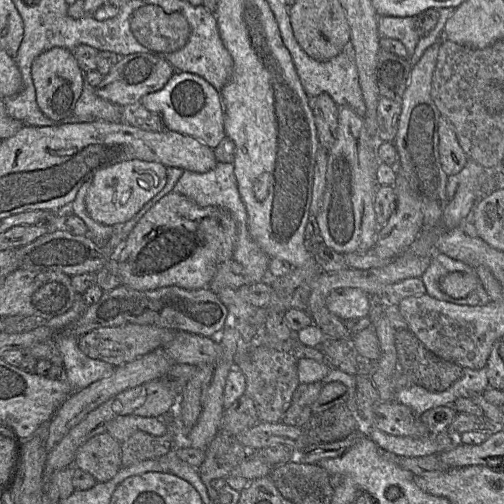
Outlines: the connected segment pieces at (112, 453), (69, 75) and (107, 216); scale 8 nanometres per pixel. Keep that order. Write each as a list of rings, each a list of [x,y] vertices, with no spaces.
[[[108,432],[96,435],[76,452],[74,467],[92,475],[98,483],[111,480],[121,469],[121,443]]]
[[[53,47],[38,55],[31,66],[31,77],[36,92],[36,101],[45,116],[60,121],[72,115],[76,102],[82,94],[84,72],[78,65],[72,51]]]
[[[128,160],[97,171],[90,181],[85,197],[90,217],[108,226],[123,225],[165,187],[167,167],[159,162]]]

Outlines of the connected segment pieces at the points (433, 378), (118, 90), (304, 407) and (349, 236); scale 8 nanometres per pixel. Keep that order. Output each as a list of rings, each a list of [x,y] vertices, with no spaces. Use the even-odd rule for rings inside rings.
[[[407,329],[395,332],[398,369],[407,376],[408,385],[431,392],[444,392],[462,375],[462,368],[446,361],[425,348]]]
[[[134,53],[121,57],[118,63],[106,74],[98,86],[96,94],[119,106],[136,103],[145,95],[162,89],[175,73],[173,66],[166,60],[148,53]]]
[[[322,381],[308,384],[299,383],[281,423],[303,428],[312,415],[312,404],[318,398],[322,387]]]
[[[338,107],[338,126],[336,139],[327,152],[326,183],[322,205],[316,215],[321,242],[338,253],[358,253],[372,249],[377,240],[378,225],[373,207],[374,196],[379,187],[376,179],[377,138],[370,137],[365,129],[363,117],[357,115],[351,107]]]

